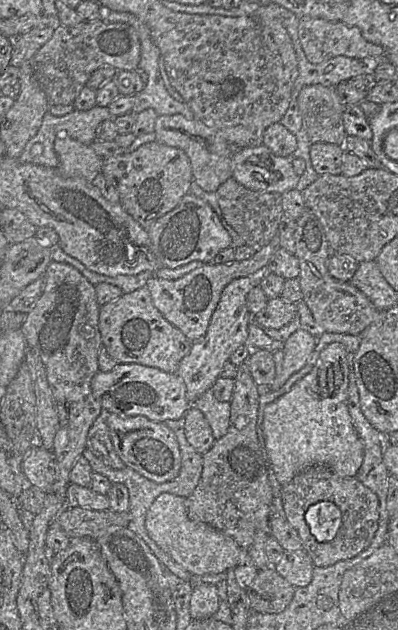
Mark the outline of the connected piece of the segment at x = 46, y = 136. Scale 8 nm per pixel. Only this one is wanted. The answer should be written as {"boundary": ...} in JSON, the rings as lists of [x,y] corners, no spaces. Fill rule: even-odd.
{"boundary":[[[94,106],[88,111],[74,110],[63,116],[46,113],[37,133],[27,142],[18,160],[22,163],[56,167],[59,159],[54,150],[55,139],[69,136],[82,144],[91,145],[95,139],[98,125],[106,119],[115,117],[108,107]],[[35,144],[42,145],[42,153],[31,156],[31,149]]]}

